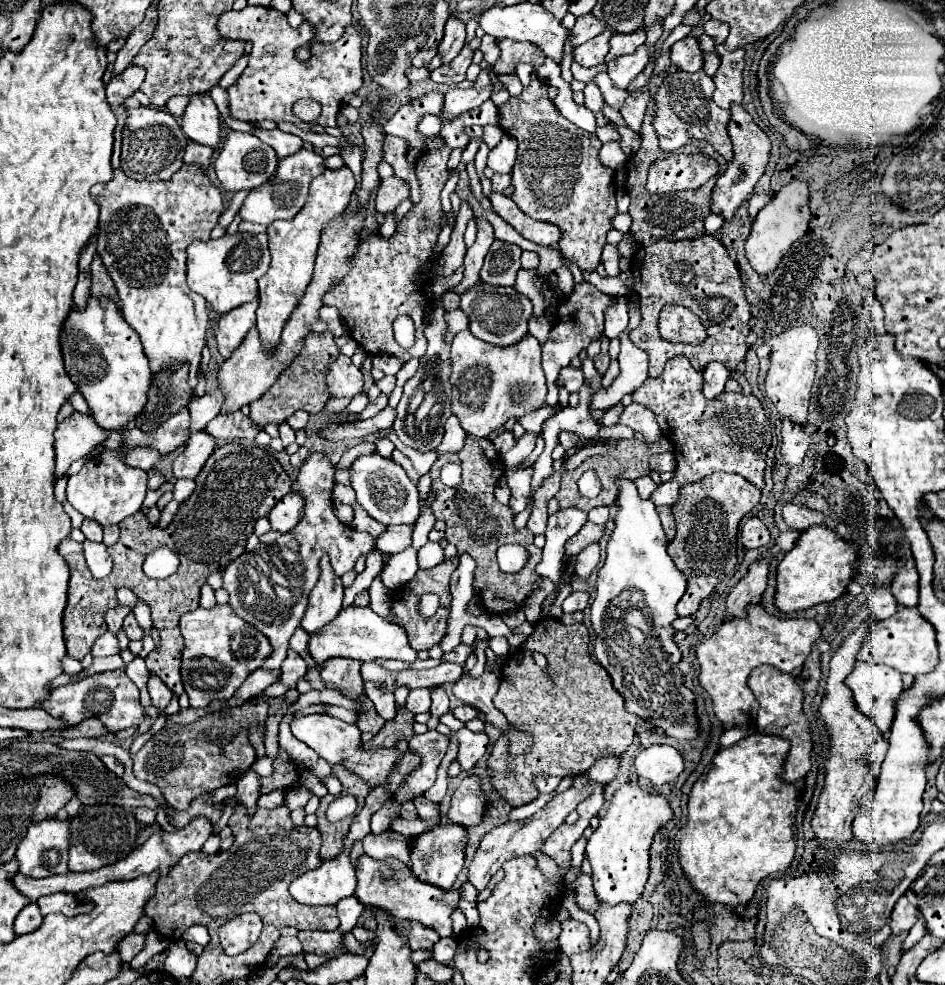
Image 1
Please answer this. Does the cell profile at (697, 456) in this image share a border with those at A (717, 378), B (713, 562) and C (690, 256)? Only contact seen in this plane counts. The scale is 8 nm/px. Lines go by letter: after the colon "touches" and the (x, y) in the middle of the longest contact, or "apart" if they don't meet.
A: touches (703, 392)
B: touches (713, 473)
C: touches (672, 357)

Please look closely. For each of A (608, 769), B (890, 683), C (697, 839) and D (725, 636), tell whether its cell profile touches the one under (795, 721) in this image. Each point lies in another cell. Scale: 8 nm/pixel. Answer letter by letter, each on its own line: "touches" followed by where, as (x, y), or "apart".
A: apart
B: apart
C: touches (787, 752)
D: touches (751, 689)

